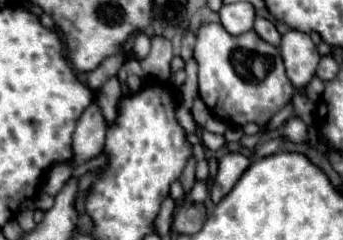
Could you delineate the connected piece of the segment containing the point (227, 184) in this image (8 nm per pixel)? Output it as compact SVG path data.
M227 153L219 159L219 171L211 185L211 199L213 203L219 203L237 183L237 179L243 175L243 171L249 167L249 159L239 153Z

